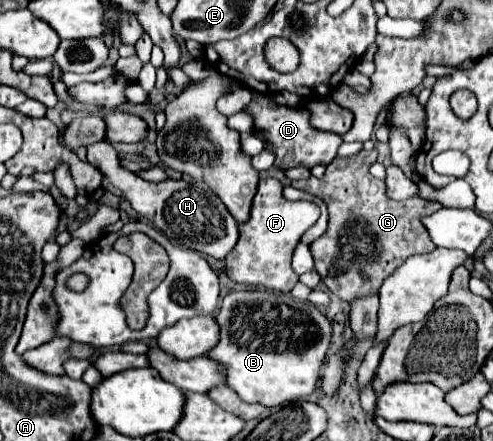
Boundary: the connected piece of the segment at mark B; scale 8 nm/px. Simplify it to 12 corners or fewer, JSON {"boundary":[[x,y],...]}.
{"boundary":[[235,291],[209,357],[245,403],[317,389],[333,327],[289,293]]}

